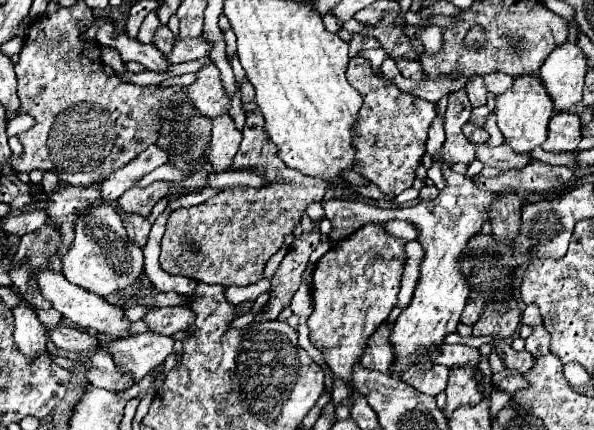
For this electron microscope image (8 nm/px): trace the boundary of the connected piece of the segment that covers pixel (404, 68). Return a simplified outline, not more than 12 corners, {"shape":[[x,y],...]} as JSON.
{"shape":[[420,60],[396,62],[402,76],[424,80]]}

